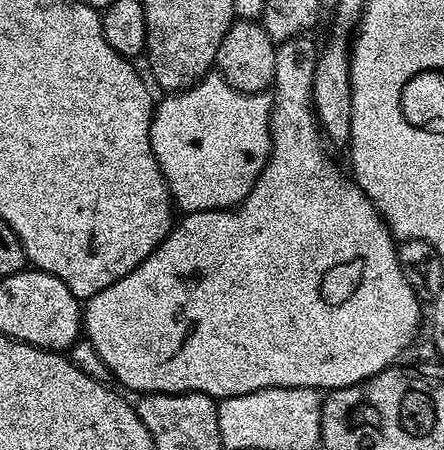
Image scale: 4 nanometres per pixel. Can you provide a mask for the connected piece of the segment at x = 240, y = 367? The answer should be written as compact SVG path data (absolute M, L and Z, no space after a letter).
M302 36L292 38L286 42L280 43L277 47L277 55L275 56L275 76L273 77L273 87L271 93L273 95L273 114L269 117L269 134L273 138L273 147L269 153L269 159L265 162L263 172L255 180L255 184L251 188L251 192L246 194L241 199L239 205L234 206L232 210L194 210L186 213L185 218L176 223L173 229L170 230L167 237L160 242L154 250L149 253L147 260L143 260L143 264L139 264L131 272L127 272L127 276L123 276L119 280L115 280L115 284L111 284L107 288L103 288L103 292L99 292L93 298L88 299L83 306L83 330L87 335L87 340L91 344L95 344L95 352L99 352L99 356L103 356L103 364L107 364L110 375L117 378L116 385L118 387L126 386L129 390L134 390L134 395L140 396L143 394L206 394L211 399L220 400L222 398L230 398L231 396L243 396L251 392L259 392L267 388L279 388L280 386L312 386L314 390L328 392L330 390L338 390L341 386L353 386L356 382L366 382L371 376L375 376L381 370L385 370L388 366L394 365L398 361L397 358L409 345L413 342L413 337L417 334L417 329L421 326L421 318L423 322L423 310L421 314L422 299L417 297L417 294L411 288L411 284L407 284L407 280L403 276L403 268L397 259L397 242L394 239L393 233L389 231L389 226L385 219L375 208L375 204L366 194L357 187L356 182L352 177L341 175L341 170L335 163L329 159L330 151L327 149L326 143L323 141L323 135L320 126L317 124L317 115L313 113L313 69L317 63L318 47L313 47L312 37Z

